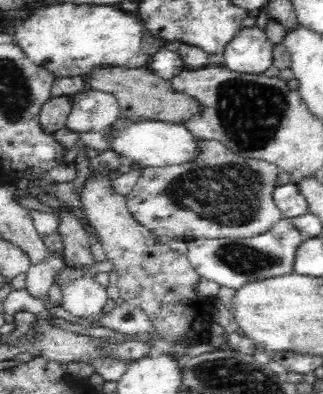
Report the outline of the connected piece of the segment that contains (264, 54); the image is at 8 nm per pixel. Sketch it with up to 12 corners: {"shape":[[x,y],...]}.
{"shape":[[260,27],[243,28],[226,47],[224,65],[262,74],[275,47]]}

